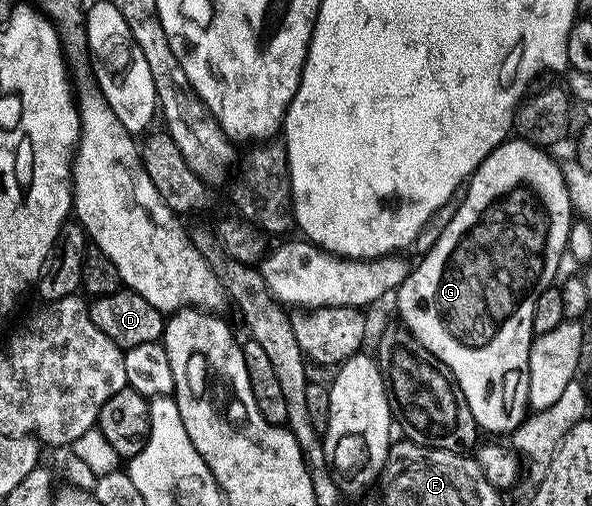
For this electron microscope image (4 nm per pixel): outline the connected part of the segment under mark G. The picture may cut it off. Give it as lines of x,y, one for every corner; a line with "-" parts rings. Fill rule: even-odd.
518,137
508,138
481,165
477,168
471,178
465,184
465,199
461,202
460,209
453,216
453,221
449,222
445,231
441,233
437,243
433,245
429,252
422,255
418,260
419,264
412,266
408,270
405,281
399,286
397,298
399,298
399,315
403,326
409,328
413,337
433,353
451,371
451,376
455,379
455,384
459,386
459,391
465,393
465,401
475,418
475,426
487,431
506,431
512,433
522,425
529,413
529,353
533,336
533,305
537,305
537,297
545,293
556,282
555,274
559,271
559,266
563,263
563,254
567,251
567,242
571,239
571,215
573,216
573,204
571,194
567,188
567,179
563,176
563,167
555,164
550,159
548,152
542,147
536,147
534,143
528,143
526,139

